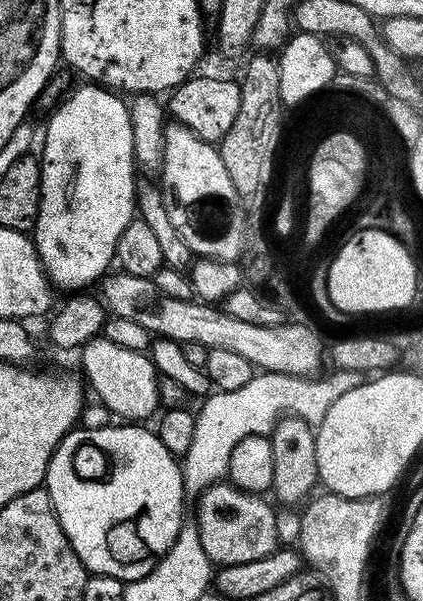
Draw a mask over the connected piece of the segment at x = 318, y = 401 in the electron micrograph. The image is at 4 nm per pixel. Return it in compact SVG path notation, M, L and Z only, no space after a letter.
M334 370L332 374L325 378L306 377L291 374L279 374L276 371L258 372L249 383L243 385L240 389L217 391L210 394L202 403L203 407L196 412L196 418L193 427L192 444L186 454L182 456L180 467L182 469L182 481L184 492L192 497L201 495L211 486L218 484L226 478L230 465L230 455L247 436L268 436L279 422L280 418L288 415L296 415L299 419L305 420L314 427L325 419L325 414L329 411L333 402L338 397L344 396L350 389L360 388L367 383L369 378L368 372L359 370Z

